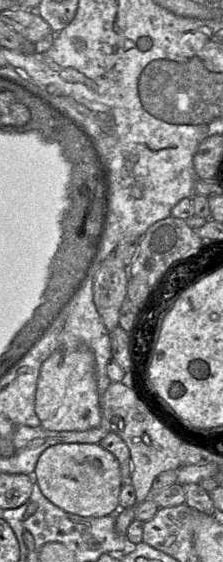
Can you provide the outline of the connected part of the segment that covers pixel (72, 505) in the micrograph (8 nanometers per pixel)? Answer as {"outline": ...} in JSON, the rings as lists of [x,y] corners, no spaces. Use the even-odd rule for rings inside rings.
{"outline":[[[63,443],[51,446],[40,455],[34,472],[44,496],[66,512],[97,518],[116,514],[120,509],[120,464],[100,444]]]}

